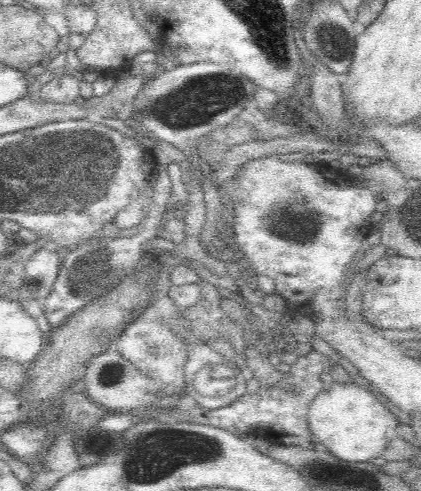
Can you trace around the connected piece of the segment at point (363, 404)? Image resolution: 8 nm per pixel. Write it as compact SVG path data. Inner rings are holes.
M332 382L328 388L324 388L308 410L308 422L316 440L320 440L330 454L346 462L368 462L372 458L380 458L382 450L400 436L394 412L384 408L374 398L374 392L358 384Z

